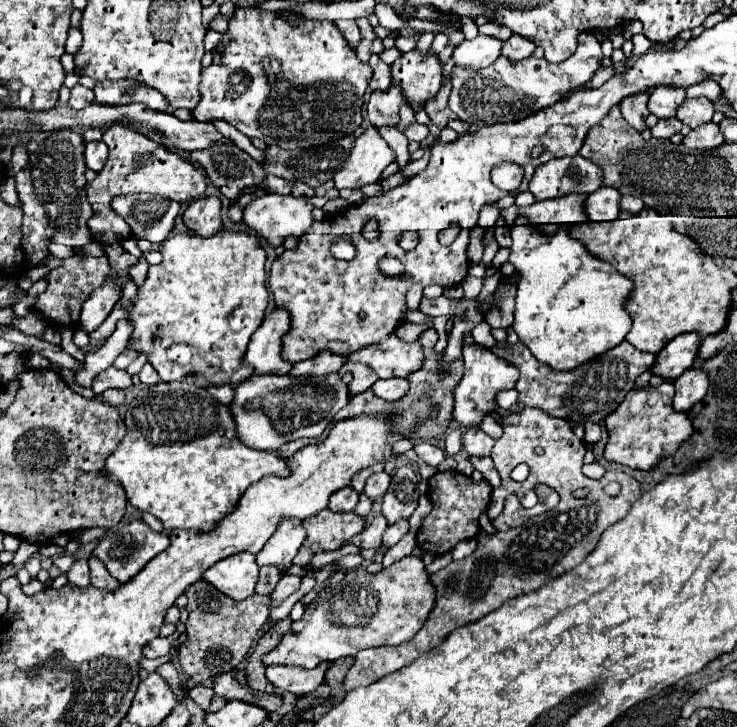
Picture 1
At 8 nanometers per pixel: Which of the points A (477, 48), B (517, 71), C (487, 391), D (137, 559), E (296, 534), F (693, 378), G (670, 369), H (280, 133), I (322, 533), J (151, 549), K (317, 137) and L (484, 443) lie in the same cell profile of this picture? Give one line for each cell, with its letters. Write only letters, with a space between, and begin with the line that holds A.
A
B
C
D J
E
F
G
H K
I
L

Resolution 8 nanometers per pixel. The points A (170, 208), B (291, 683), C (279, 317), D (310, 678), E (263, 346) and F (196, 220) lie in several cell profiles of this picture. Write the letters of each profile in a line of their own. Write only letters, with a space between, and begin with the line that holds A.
A
B D
C E
F

